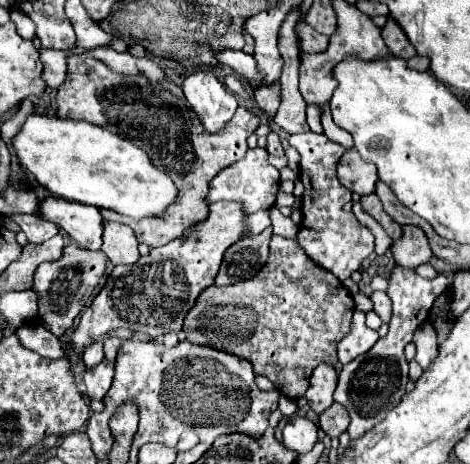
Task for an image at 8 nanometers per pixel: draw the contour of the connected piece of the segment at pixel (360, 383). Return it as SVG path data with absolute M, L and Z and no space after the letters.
M395 264L391 268L387 294L393 302L393 316L389 322L389 334L385 338L377 340L377 344L367 354L359 356L359 360L345 364L339 374L337 388L335 388L335 402L343 404L351 416L351 424L349 424L347 432L353 440L363 436L377 422L381 422L385 418L385 414L389 410L393 410L395 404L399 404L401 396L405 394L407 374L409 374L409 366L407 366L403 348L411 342L413 332L423 322L427 322L429 310L431 310L435 298L447 286L449 286L449 280L443 274L439 274L435 280L427 280L427 278L421 278L415 270L407 270L399 264Z

